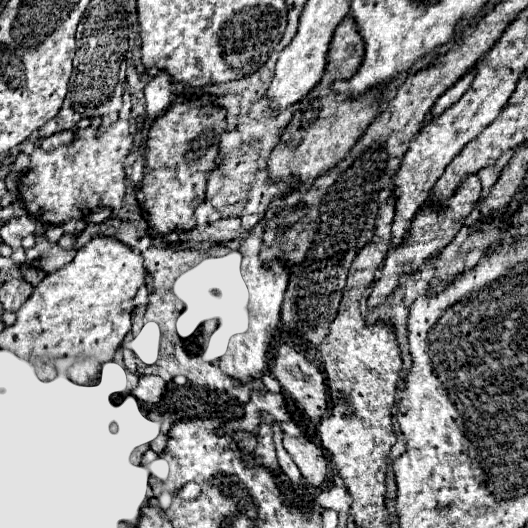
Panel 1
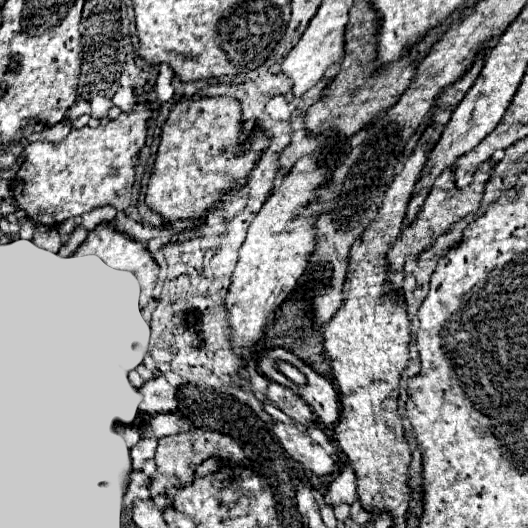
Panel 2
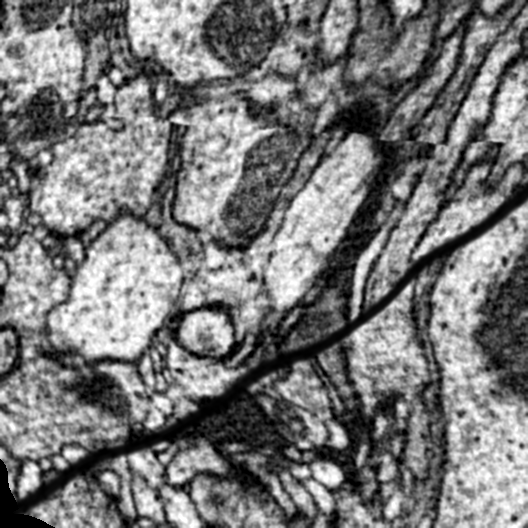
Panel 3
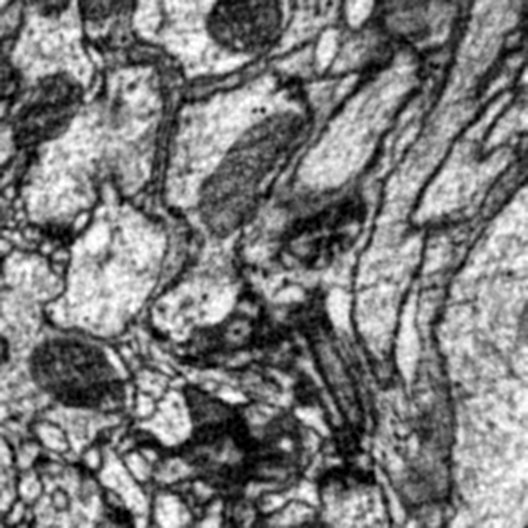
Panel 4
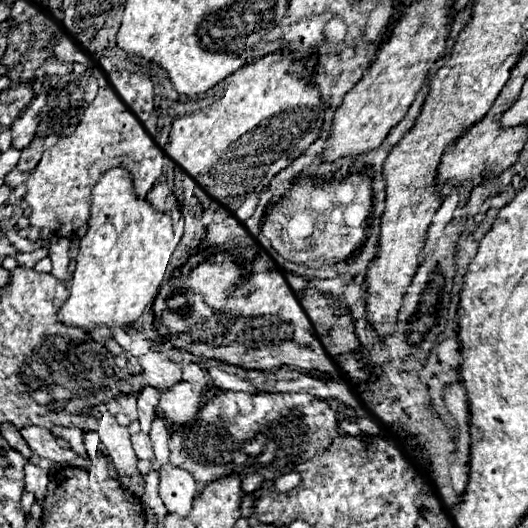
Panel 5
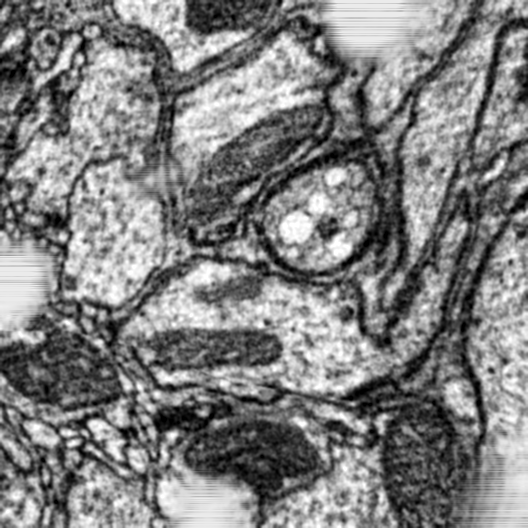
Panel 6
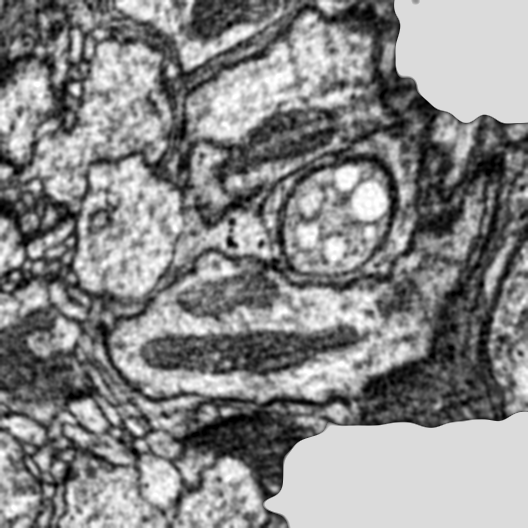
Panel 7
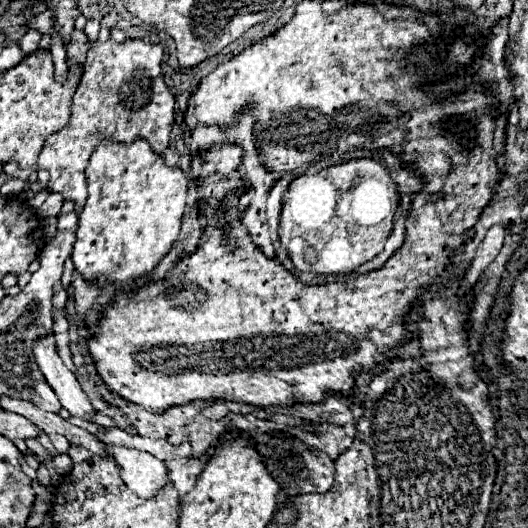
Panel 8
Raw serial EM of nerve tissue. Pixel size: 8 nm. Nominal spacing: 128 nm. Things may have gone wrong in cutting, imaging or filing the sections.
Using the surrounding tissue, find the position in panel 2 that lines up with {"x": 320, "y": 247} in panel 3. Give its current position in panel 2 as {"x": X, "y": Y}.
{"x": 301, "y": 235}

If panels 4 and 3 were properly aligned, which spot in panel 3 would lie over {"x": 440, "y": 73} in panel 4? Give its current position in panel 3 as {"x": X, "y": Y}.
{"x": 433, "y": 80}

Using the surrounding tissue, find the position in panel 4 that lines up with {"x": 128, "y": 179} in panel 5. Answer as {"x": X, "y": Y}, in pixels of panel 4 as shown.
{"x": 123, "y": 175}

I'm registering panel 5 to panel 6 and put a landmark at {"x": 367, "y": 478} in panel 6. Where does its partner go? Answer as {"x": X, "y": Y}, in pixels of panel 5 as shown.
{"x": 374, "y": 454}

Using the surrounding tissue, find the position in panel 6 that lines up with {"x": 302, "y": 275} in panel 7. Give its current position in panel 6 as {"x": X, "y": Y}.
{"x": 292, "y": 273}

